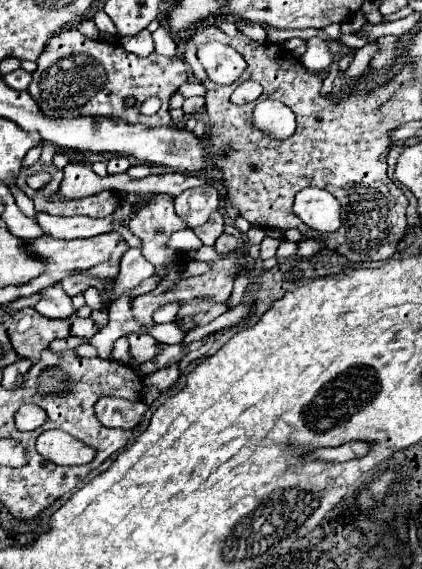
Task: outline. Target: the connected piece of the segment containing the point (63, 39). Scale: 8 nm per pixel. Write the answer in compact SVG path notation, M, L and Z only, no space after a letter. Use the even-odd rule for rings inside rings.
M70 28L54 34L48 40L42 56L38 58L38 70L32 76L34 80L28 86L28 92L46 116L116 116L130 124L154 128L172 122L168 102L182 82L188 80L188 66L180 56L166 58L154 52L146 58L140 58L126 52L120 42L106 42L102 38L90 40L76 28ZM126 96L134 96L136 106L126 108ZM148 96L158 96L162 100L162 108L154 116L140 114L140 104Z

